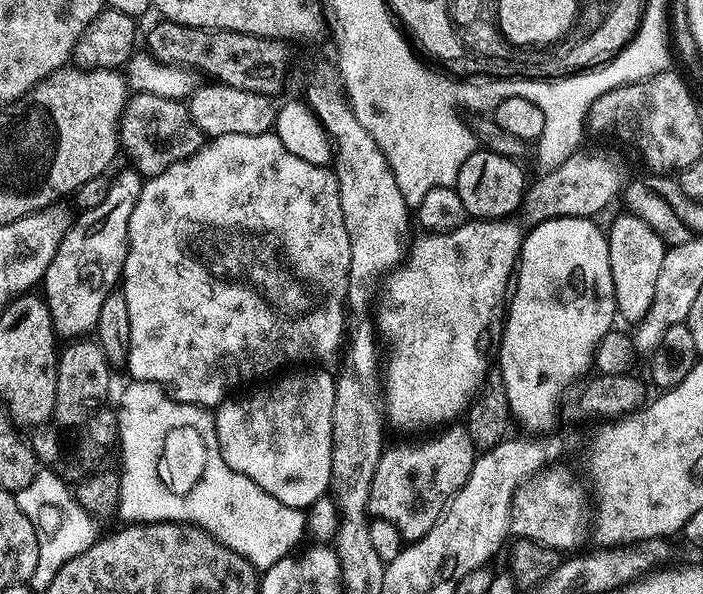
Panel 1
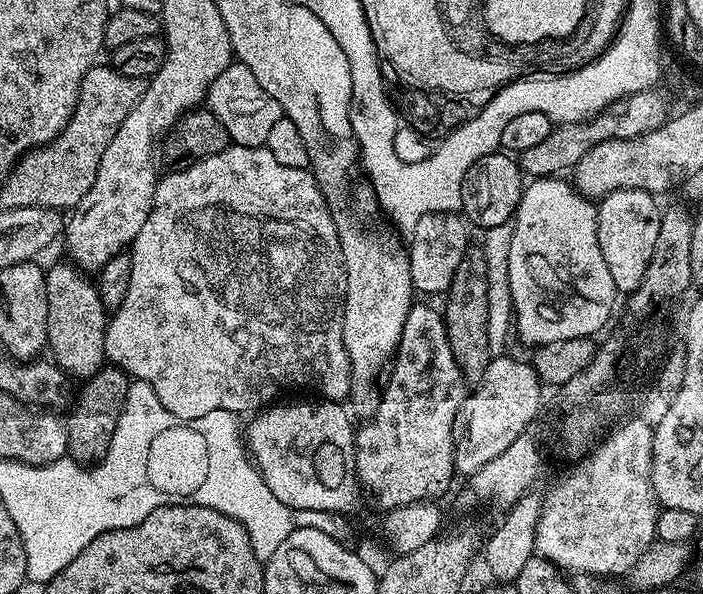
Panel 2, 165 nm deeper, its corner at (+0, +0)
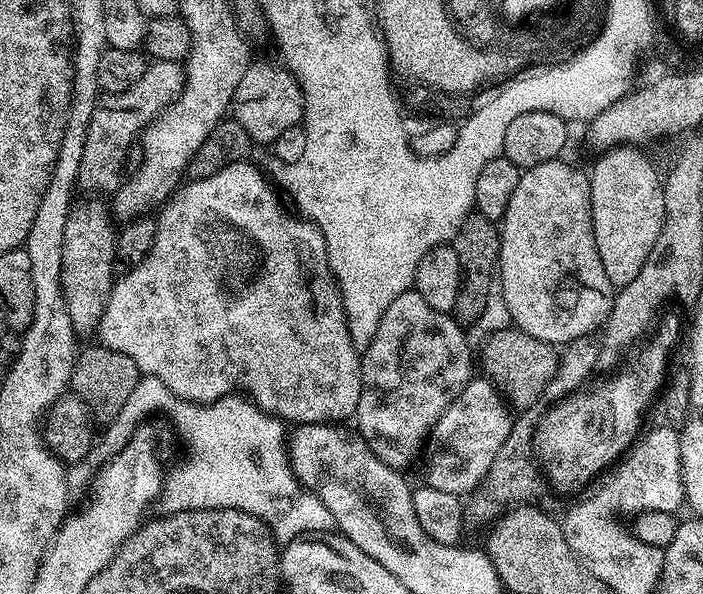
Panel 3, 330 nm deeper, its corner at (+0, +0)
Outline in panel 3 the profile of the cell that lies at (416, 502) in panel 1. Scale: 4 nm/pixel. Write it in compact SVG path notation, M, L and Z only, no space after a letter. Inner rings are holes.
M415 290L398 294L398 298L386 306L386 314L382 314L370 346L363 349L360 357L361 389L354 417L355 431L360 433L374 455L386 462L386 466L405 470L419 456L421 459L432 427L473 379L472 348L463 331L465 329L449 313L434 310L434 306Z

